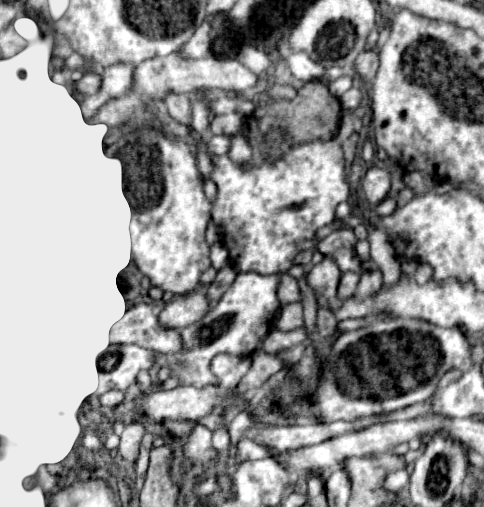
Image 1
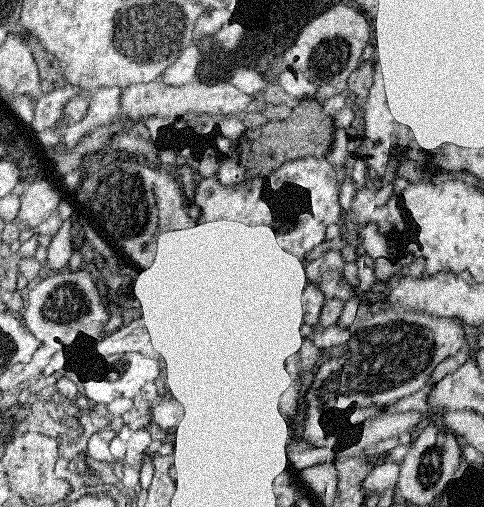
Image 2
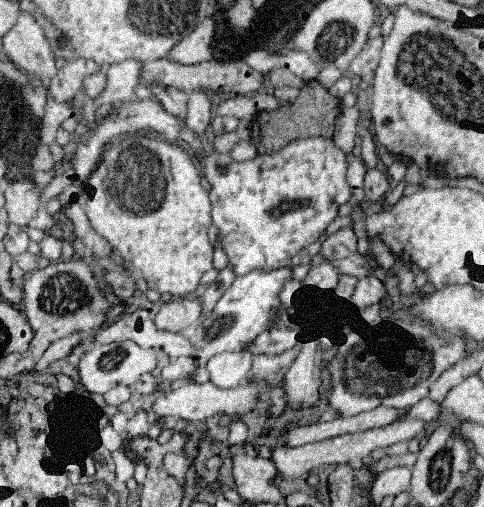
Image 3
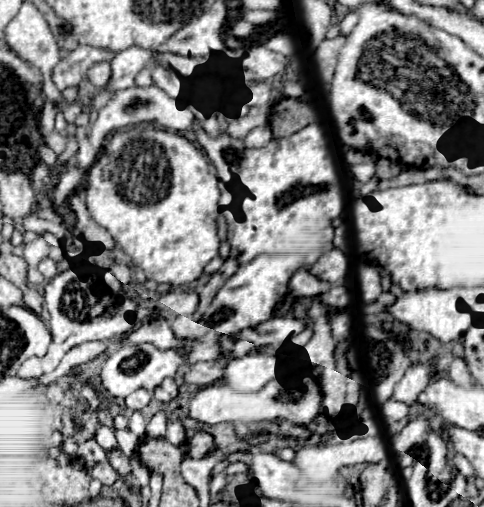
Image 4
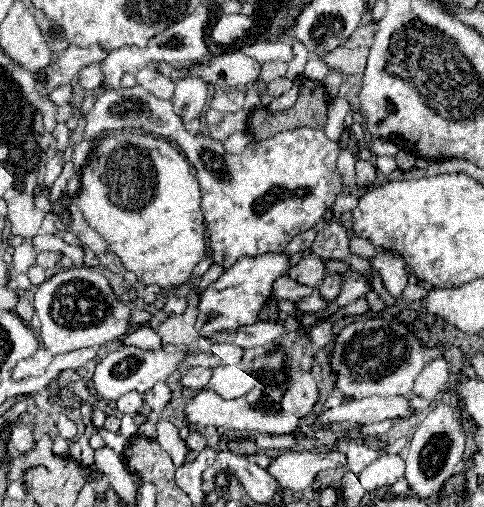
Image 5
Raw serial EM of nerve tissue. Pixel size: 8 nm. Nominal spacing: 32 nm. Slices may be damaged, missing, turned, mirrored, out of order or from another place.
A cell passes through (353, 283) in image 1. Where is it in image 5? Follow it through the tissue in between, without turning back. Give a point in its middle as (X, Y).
(331, 286)

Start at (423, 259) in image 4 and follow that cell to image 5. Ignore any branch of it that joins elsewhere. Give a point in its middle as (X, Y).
(451, 230)

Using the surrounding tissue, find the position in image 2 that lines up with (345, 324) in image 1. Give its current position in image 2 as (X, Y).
(327, 351)

